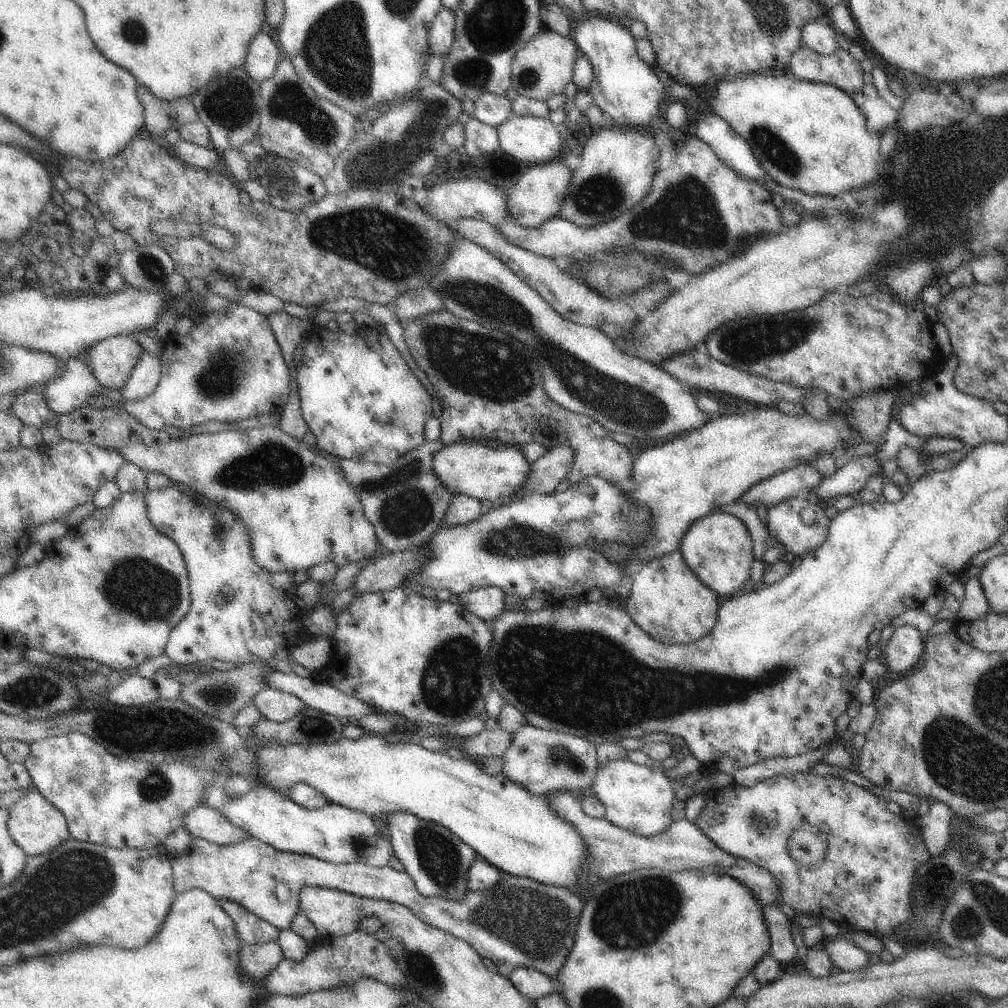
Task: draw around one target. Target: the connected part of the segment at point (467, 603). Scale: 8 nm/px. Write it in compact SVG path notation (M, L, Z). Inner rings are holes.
M490 585L476 590L472 589L466 594L460 594L457 603L478 618L490 622L509 609L504 598L506 598L504 590Z

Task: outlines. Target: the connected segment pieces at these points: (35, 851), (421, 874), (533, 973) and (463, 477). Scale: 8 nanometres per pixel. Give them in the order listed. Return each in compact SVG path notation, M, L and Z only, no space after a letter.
M35 789L18 799L18 802L12 807L6 826L8 826L8 832L10 832L12 840L29 857L48 854L71 838L64 814L52 802L48 802L48 798L44 798L44 795Z
M408 812L392 813L382 826L391 836L395 859L404 865L404 871L412 876L418 892L425 896L444 896L448 900L460 900L468 890L468 870L478 856L459 836L449 828Z
M516 968L508 980L519 990L519 994L524 994L533 1001L548 996L557 989L556 983L549 976L534 968Z
M479 441L459 442L444 447L434 454L432 472L438 482L450 491L451 496L464 494L477 498L486 505L493 505L505 500L510 494L516 494L530 474L530 462L524 456L523 448Z

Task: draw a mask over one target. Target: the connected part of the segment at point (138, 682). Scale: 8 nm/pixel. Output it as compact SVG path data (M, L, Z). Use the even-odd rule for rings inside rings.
M130 675L126 680L120 680L109 692L108 700L125 707L139 707L161 700L157 683L138 675Z

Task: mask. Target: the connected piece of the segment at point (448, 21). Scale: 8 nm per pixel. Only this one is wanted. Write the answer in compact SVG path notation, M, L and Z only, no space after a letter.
M442 5L442 10L436 15L428 30L428 44L430 44L432 56L448 55L454 42L454 26L454 11Z

